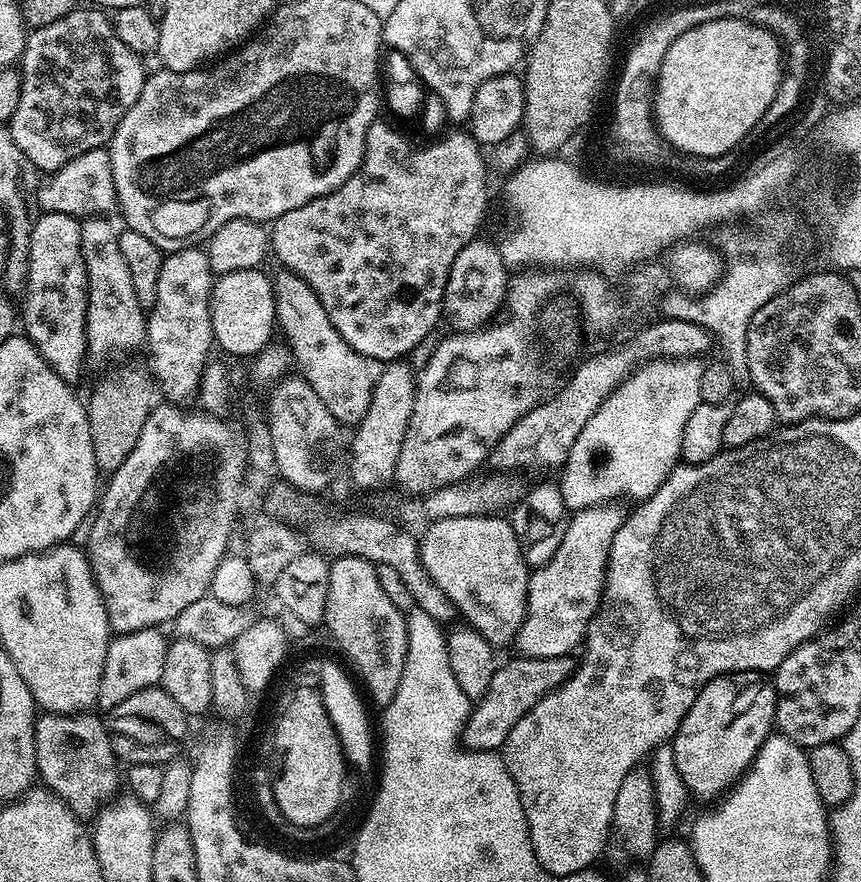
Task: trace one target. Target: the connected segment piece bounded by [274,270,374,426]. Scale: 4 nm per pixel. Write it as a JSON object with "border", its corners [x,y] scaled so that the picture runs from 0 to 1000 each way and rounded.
{"border":[[[325,306],[318,313],[321,329],[321,365],[324,375],[330,375],[332,392],[337,398],[338,407],[346,416],[347,425],[353,427],[360,442],[379,456],[379,465],[388,469],[390,480],[396,483],[412,483],[425,469],[432,450],[434,434],[433,414],[422,404],[416,401],[388,374],[383,359],[379,356],[379,347],[369,342],[369,336],[358,321],[345,313],[344,310]]]}

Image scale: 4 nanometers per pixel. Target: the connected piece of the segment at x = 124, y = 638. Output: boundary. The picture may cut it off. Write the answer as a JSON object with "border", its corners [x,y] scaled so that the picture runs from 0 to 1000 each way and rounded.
{"border":[[[185,711],[165,712],[154,717],[135,719],[127,724],[123,737],[123,755],[118,755],[118,773],[114,773],[111,803],[124,810],[132,800],[146,796],[151,787],[160,782],[180,780],[188,769],[188,751],[193,751],[196,722],[190,722]]]}

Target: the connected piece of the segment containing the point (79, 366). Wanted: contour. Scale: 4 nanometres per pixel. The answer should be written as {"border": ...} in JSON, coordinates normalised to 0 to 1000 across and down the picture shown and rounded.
{"border":[[[53,240],[43,244],[39,252],[39,265],[35,265],[35,302],[33,319],[28,321],[26,341],[26,376],[33,387],[49,401],[49,406],[78,435],[92,437],[93,425],[100,418],[100,347],[102,346],[102,316],[100,302],[95,293],[94,251],[81,243]]]}

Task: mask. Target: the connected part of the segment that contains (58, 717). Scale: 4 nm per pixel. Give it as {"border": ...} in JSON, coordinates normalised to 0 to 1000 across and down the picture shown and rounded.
{"border":[[[106,806],[101,807],[85,807],[82,810],[77,807],[51,807],[50,810],[43,811],[42,822],[39,823],[39,855],[42,856],[42,879],[49,885],[50,892],[65,899],[65,904],[72,909],[77,909],[77,914],[81,914],[81,918],[87,925],[94,927],[107,927],[110,926],[111,922],[125,910],[127,907],[131,906],[136,901],[137,895],[141,892],[142,880],[135,876],[135,870],[137,870],[137,863],[132,850],[128,846],[128,837],[125,836],[125,828],[122,817],[117,815],[115,811],[108,810]]]}

